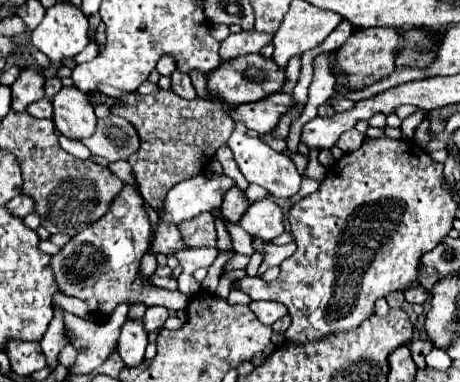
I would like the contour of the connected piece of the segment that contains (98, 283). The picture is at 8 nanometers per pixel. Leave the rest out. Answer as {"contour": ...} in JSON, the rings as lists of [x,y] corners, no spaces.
{"contour":[[[124,186],[122,194],[114,198],[114,206],[110,206],[110,212],[104,214],[98,222],[86,226],[80,234],[76,234],[58,254],[50,258],[50,268],[54,272],[58,290],[66,296],[76,296],[84,300],[92,312],[92,316],[98,316],[100,322],[108,320],[110,314],[116,310],[116,306],[128,302],[128,304],[146,304],[146,306],[166,306],[168,310],[184,310],[188,306],[188,296],[180,292],[170,292],[164,288],[158,288],[150,282],[150,278],[140,274],[140,262],[150,246],[150,220],[142,208],[142,198],[132,186]]]}

